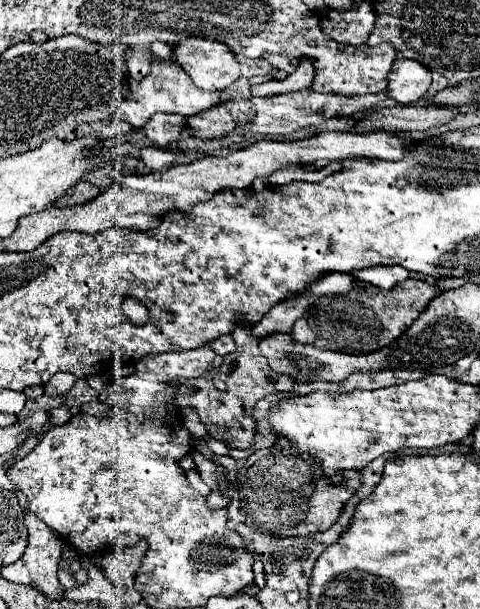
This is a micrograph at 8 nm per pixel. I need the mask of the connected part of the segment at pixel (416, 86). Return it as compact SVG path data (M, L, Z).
M395 59L387 95L399 105L415 105L431 85L431 71L413 59Z

